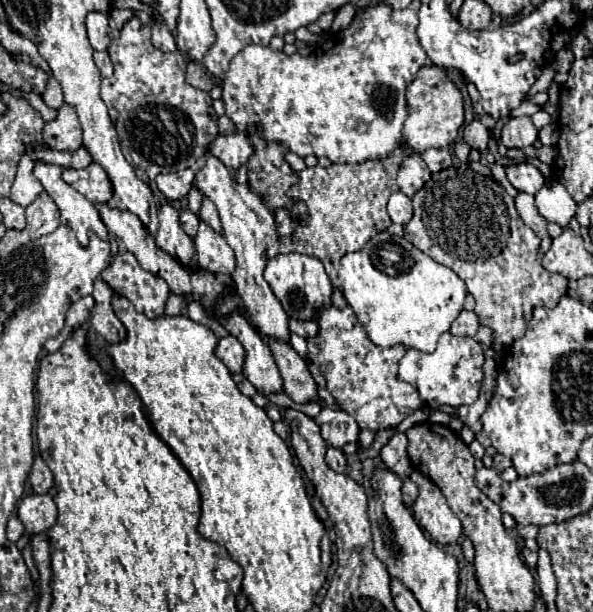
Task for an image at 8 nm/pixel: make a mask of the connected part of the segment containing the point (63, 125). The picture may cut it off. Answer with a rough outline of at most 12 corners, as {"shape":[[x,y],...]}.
{"shape":[[68,103],[42,127],[44,145],[56,151],[82,147],[78,117]]}

